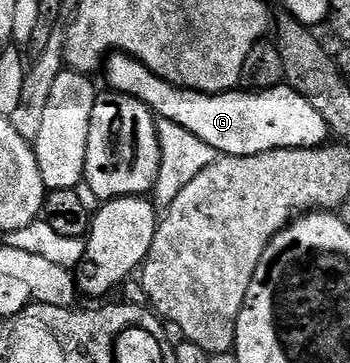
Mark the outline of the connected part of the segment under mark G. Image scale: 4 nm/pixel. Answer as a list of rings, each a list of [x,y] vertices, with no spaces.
[[[109,54],[102,67],[102,76],[117,95],[129,95],[146,105],[157,120],[174,121],[182,125],[186,133],[194,133],[198,141],[206,141],[210,149],[221,156],[250,157],[267,151],[282,149],[310,149],[329,142],[330,132],[322,113],[302,97],[293,87],[281,85],[269,91],[233,89],[219,95],[207,95],[205,91],[191,91],[162,81],[146,65],[128,55]]]

